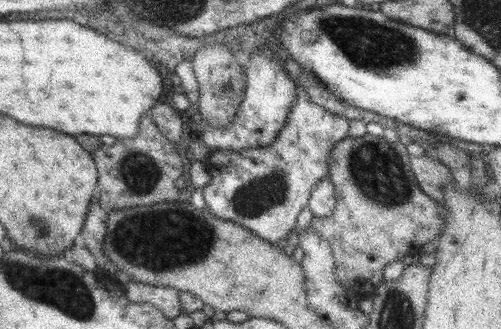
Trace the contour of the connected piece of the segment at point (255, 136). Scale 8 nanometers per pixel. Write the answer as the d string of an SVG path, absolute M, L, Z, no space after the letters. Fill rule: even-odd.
M254 50L244 55L245 95L235 112L232 123L222 127L209 127L204 121L201 123L201 141L207 145L209 152L213 151L241 151L243 149L259 149L271 146L271 142L283 127L292 103L295 101L297 87L293 84L286 71L273 57L273 52Z

